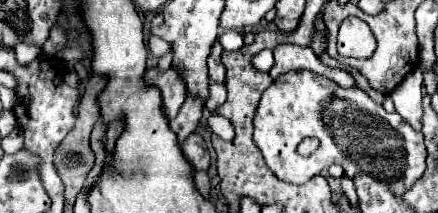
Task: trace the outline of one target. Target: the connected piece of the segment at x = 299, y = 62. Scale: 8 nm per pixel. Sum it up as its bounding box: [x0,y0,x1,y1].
[269,43,355,87]

